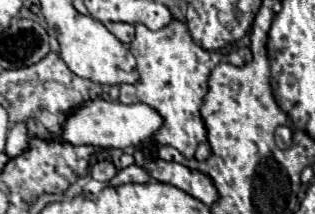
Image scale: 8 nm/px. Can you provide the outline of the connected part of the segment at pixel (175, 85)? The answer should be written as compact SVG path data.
M175 18L171 20L171 24L157 31L152 31L143 24L135 24L135 28L137 28L137 34L135 34L135 40L129 44L129 48L137 60L141 82L123 84L119 100L123 104L143 102L155 108L163 118L163 126L153 134L153 142L157 146L173 146L185 158L193 158L195 148L201 142L207 142L207 132L199 114L199 106L207 92L209 74L220 62L229 62L233 66L245 66L247 62L251 62L251 50L235 48L229 54L201 50L199 46L193 44L187 26Z

